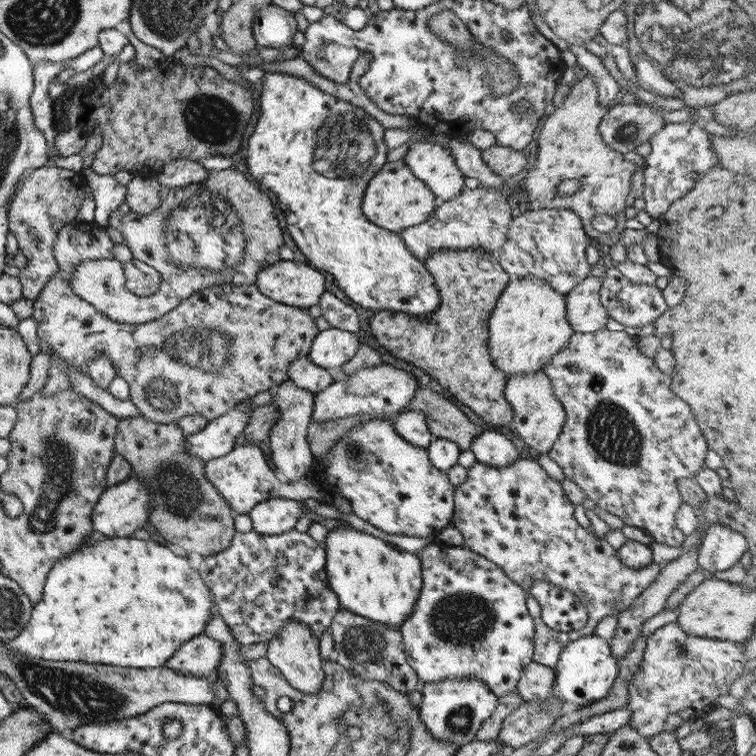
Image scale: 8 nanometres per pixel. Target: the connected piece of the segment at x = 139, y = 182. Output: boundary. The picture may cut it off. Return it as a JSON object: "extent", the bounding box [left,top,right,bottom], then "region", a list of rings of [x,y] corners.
{"extent":[123,174,161,213],"region":[[[153,174],[132,175],[125,188],[123,202],[132,212],[150,213],[159,204],[157,192],[161,188]]]}

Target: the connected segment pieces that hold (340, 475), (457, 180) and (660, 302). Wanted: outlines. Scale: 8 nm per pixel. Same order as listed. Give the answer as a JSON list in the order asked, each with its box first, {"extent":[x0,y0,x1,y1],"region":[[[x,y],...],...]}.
[{"extent":[316,417,454,537],"region":[[[372,417],[365,423],[357,423],[343,433],[329,448],[327,463],[323,465],[321,479],[316,487],[328,494],[339,494],[349,502],[356,515],[385,533],[415,537],[435,535],[452,519],[454,486],[444,471],[433,468],[428,461],[426,449],[409,444],[395,433],[393,423],[387,419]]]},{"extent":[403,140,466,203],"region":[[[431,140],[408,143],[403,164],[443,203],[461,194],[466,176],[445,146]]]},{"extent":[599,266,668,326],"region":[[[606,266],[607,272],[600,278],[599,303],[605,310],[608,318],[625,326],[645,326],[661,317],[668,307],[662,297],[662,290],[655,285],[634,284],[631,280],[624,278],[613,266]]]}]

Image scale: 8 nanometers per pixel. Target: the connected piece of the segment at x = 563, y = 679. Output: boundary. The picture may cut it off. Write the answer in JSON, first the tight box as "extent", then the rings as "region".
{"extent":[553,635,618,708],"region":[[[585,635],[569,641],[561,652],[554,670],[553,691],[565,702],[581,708],[601,700],[611,690],[613,680],[618,674],[617,660],[610,651],[606,638],[595,635]]]}

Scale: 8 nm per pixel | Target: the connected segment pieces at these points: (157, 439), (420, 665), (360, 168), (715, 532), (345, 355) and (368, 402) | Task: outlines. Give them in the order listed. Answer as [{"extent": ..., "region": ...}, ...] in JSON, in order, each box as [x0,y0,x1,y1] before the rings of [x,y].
[{"extent":[114,414,233,557],"region":[[[135,414],[117,419],[114,455],[119,455],[131,466],[130,474],[137,476],[149,494],[150,512],[146,521],[159,536],[181,546],[187,553],[197,552],[202,557],[221,552],[233,538],[233,512],[217,489],[207,481],[204,463],[183,449],[185,434],[173,423],[147,420]]]},{"extent":[401,542,533,697],"region":[[[433,542],[415,552],[420,560],[421,588],[409,618],[401,622],[403,652],[407,664],[425,683],[445,679],[479,679],[496,697],[516,690],[523,667],[532,661],[533,621],[526,609],[528,591],[513,583],[484,556],[465,546],[449,546]]]},{"extent":[246,72,439,318],"region":[[[264,72],[259,117],[247,140],[246,167],[253,179],[277,196],[287,234],[309,266],[329,273],[345,296],[371,313],[389,310],[423,318],[439,305],[434,279],[422,262],[411,255],[397,233],[369,222],[360,207],[367,181],[386,163],[388,149],[383,143],[384,132],[379,122],[363,109],[324,93],[305,79]]]},{"extent":[697,525,745,570],"region":[[[712,525],[705,530],[697,550],[698,570],[729,570],[745,554],[745,538],[729,527]]]},{"extent":[307,327,358,371],"region":[[[331,327],[318,331],[313,337],[307,359],[317,367],[331,371],[351,359],[358,346],[355,333]]]},{"extent":[310,363,418,421],"region":[[[379,363],[371,368],[363,368],[347,376],[347,380],[334,382],[314,395],[314,410],[310,421],[328,421],[350,416],[396,414],[402,412],[411,402],[413,392],[418,388],[417,380],[391,364]]]}]

